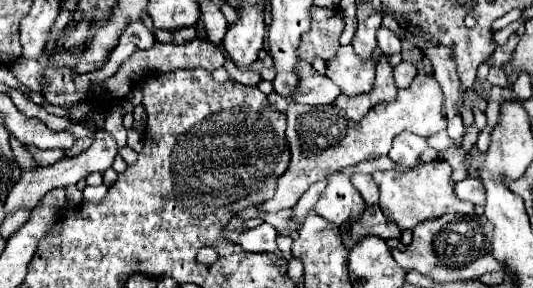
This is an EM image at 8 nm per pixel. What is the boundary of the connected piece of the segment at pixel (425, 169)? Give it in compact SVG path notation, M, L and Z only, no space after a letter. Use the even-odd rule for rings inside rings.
M436 159L432 163L420 163L418 167L410 171L374 171L372 179L380 187L380 207L384 215L400 229L414 229L418 223L424 223L428 219L436 219L444 213L456 213L456 215L472 215L474 205L468 201L460 201L454 195L454 187L450 183L450 165L442 159Z

